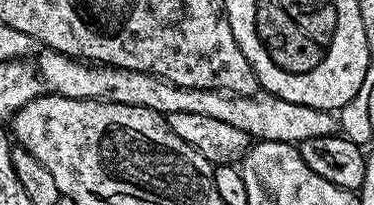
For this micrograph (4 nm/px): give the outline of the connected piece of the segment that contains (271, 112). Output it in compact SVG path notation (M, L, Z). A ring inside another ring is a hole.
M49 49L41 53L43 55L36 60L37 72L41 82L45 86L47 83L50 86L47 88L55 95L73 99L98 99L102 103L136 105L165 116L172 113L200 113L204 117L216 117L216 121L224 121L236 129L244 129L244 133L254 141L280 141L297 145L308 141L308 137L328 137L339 130L335 112L317 111L308 105L296 105L269 93L232 95L229 91L181 87L172 81L161 79L151 71L95 65L93 62Z

